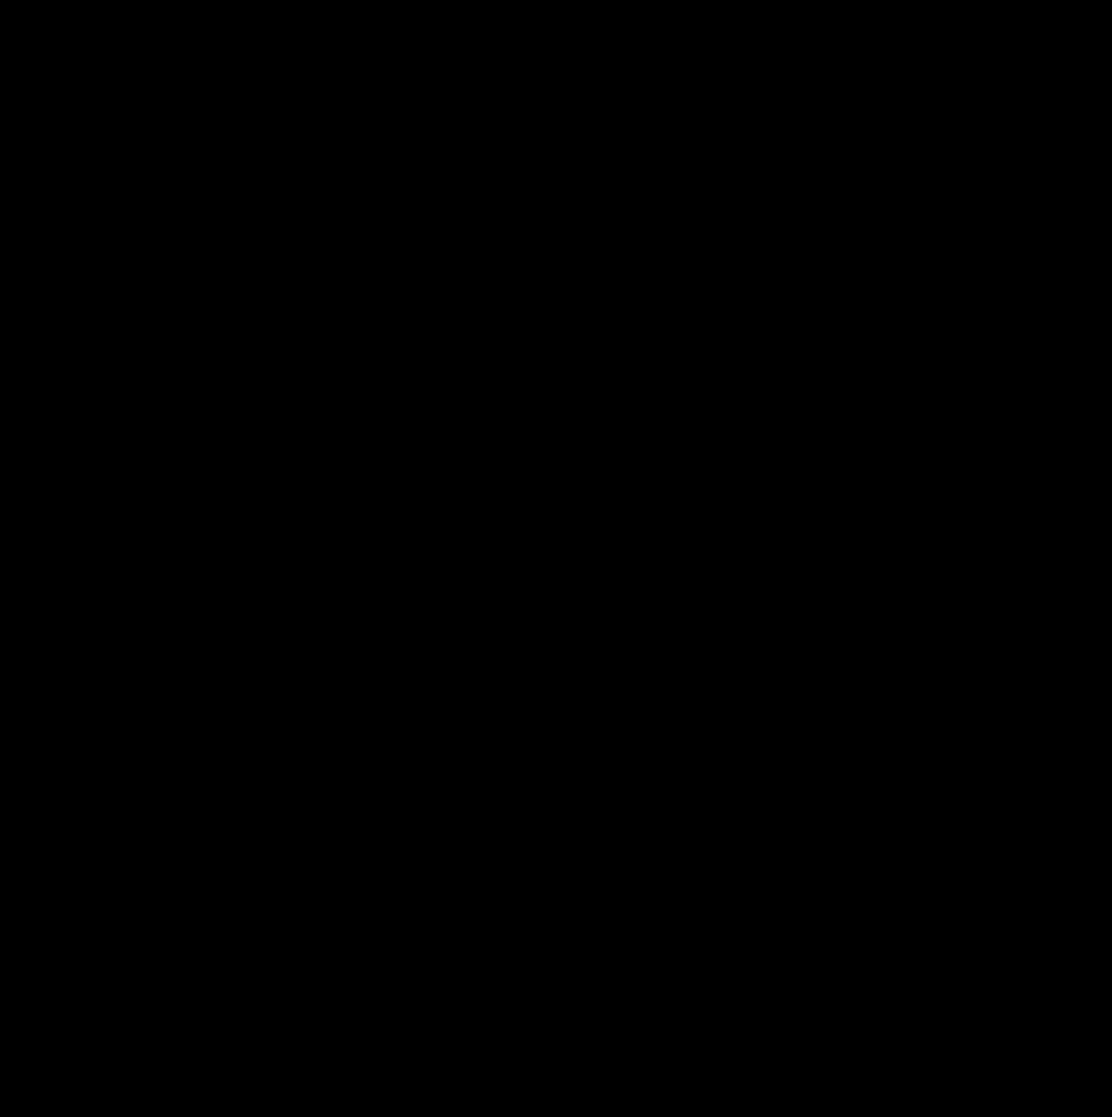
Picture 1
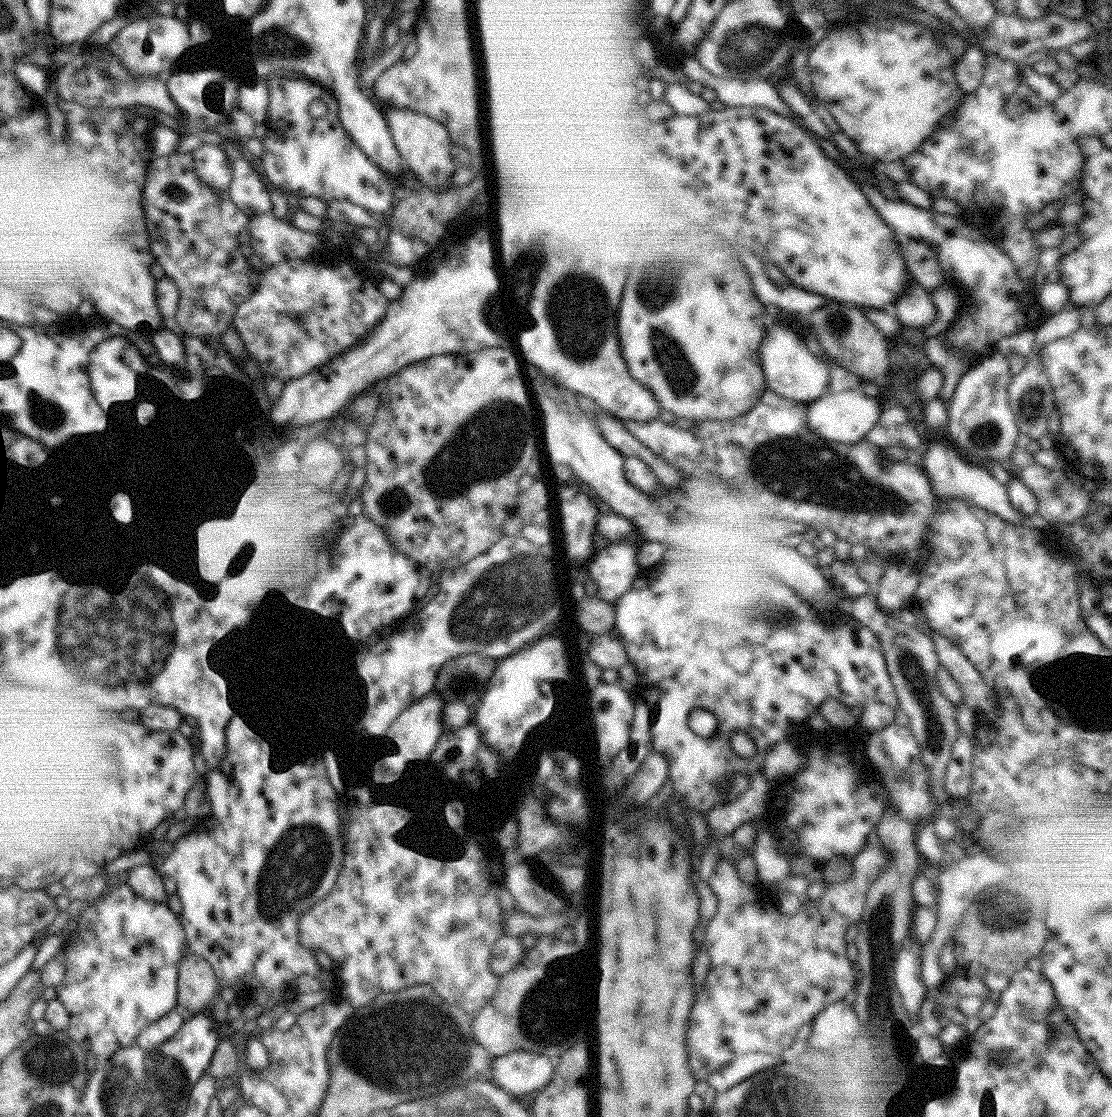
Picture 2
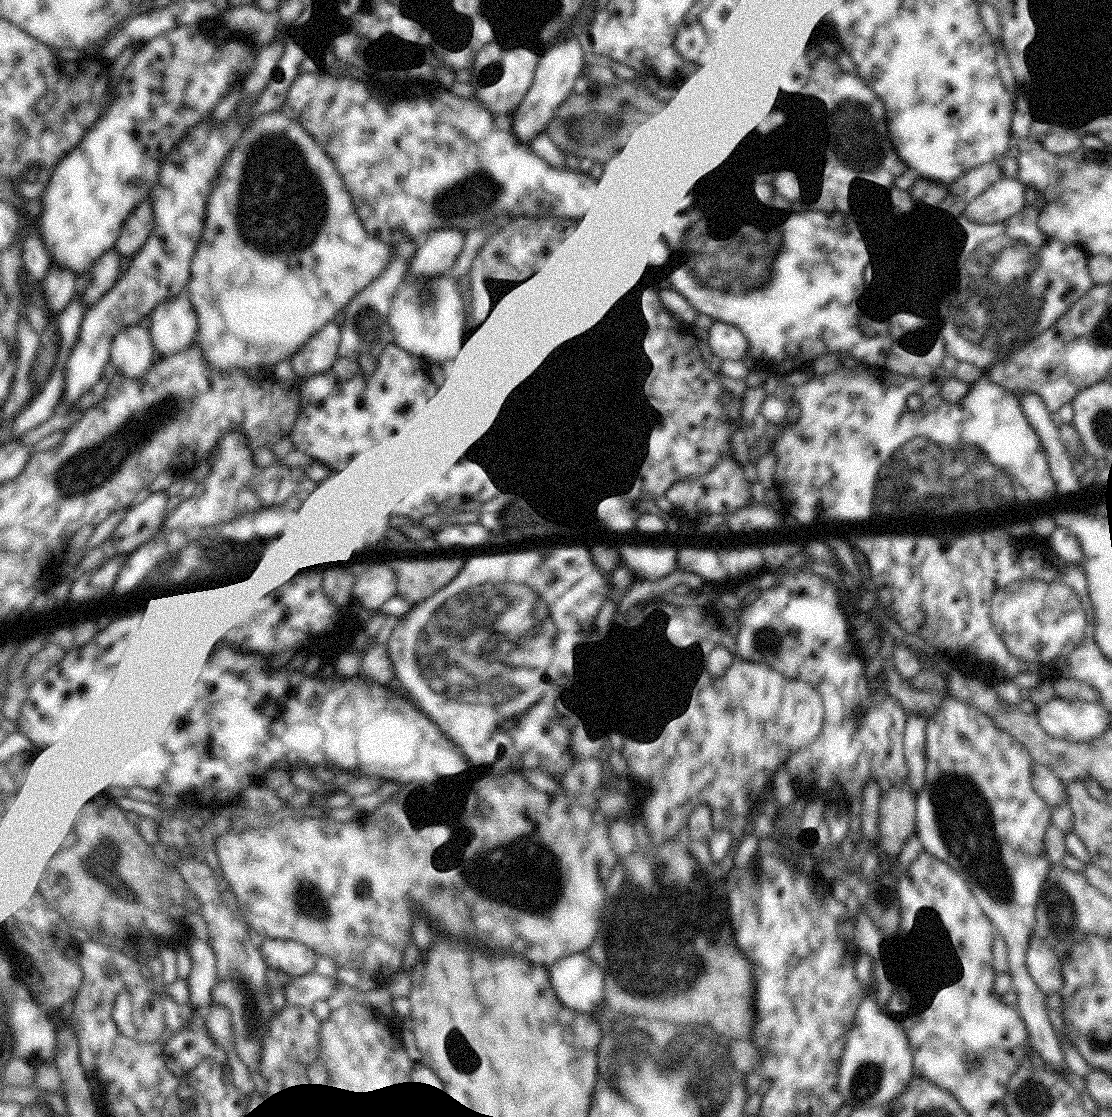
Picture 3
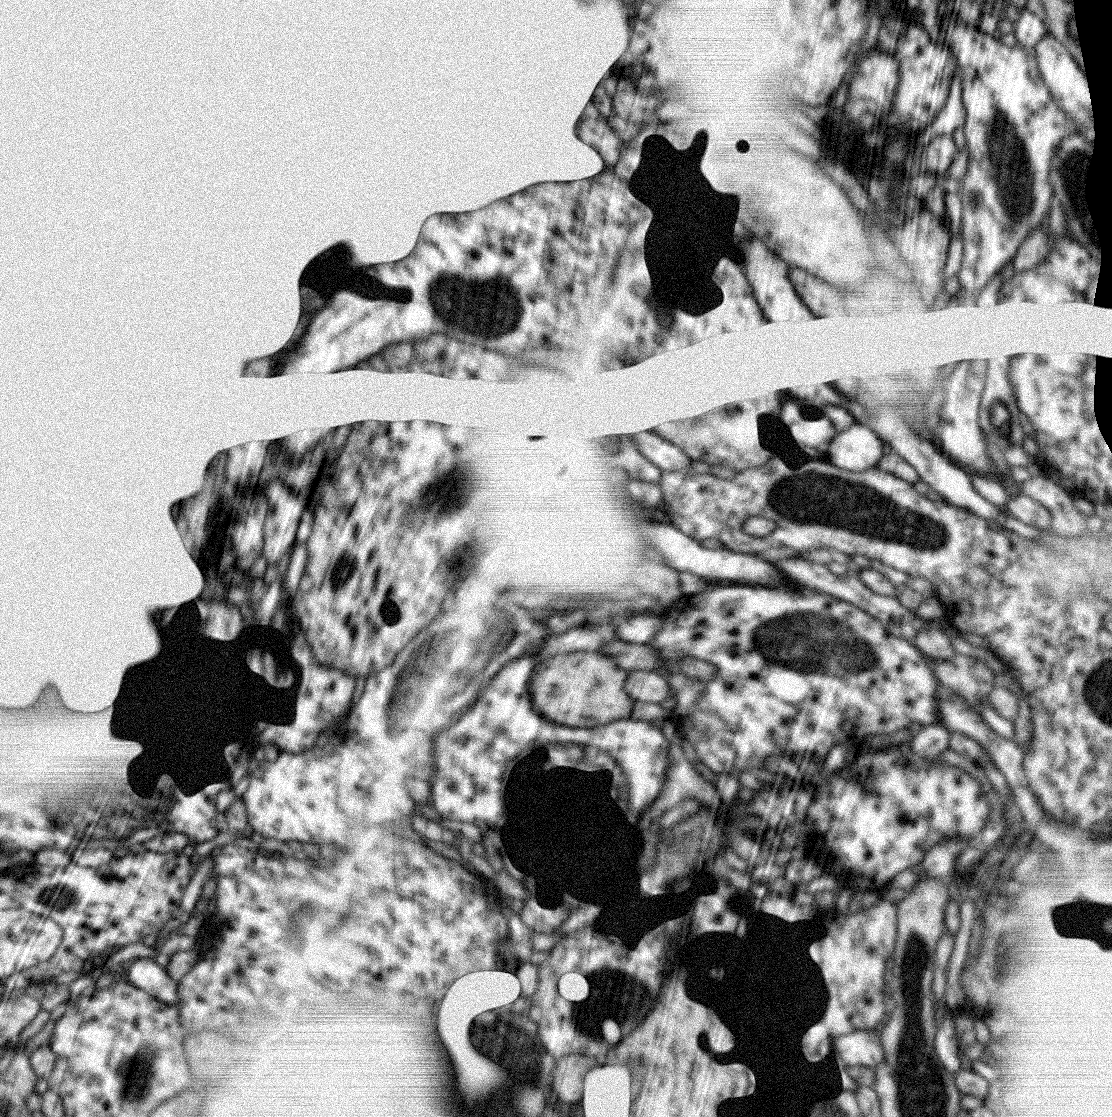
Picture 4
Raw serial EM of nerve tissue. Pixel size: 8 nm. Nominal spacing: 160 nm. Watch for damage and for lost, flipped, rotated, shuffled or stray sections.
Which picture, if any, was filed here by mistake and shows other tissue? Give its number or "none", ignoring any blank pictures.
none

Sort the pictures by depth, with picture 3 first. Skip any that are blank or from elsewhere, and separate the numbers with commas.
3, 4, 2

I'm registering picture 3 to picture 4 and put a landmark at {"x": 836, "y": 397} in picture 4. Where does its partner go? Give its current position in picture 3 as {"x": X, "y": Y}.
{"x": 142, "y": 281}

